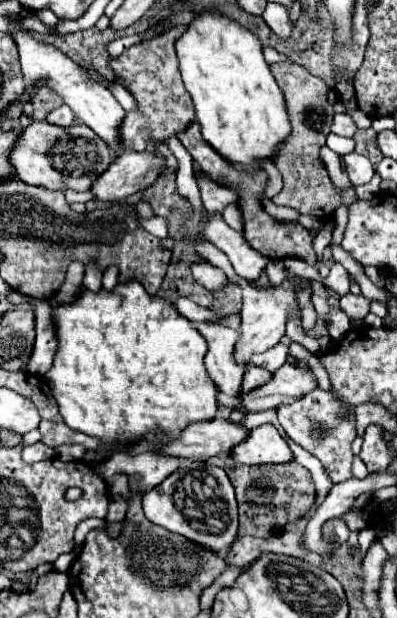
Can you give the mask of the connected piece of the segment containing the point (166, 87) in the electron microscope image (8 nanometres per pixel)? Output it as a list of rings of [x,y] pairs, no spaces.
[[[184,25],[174,27],[162,33],[162,37],[132,45],[120,57],[110,57],[110,67],[120,75],[124,87],[130,89],[138,101],[138,111],[126,113],[126,119],[118,129],[120,151],[144,151],[146,137],[168,137],[194,121],[194,105],[182,83],[182,77],[178,75],[178,57],[174,53],[174,39],[178,39],[184,29]]]

